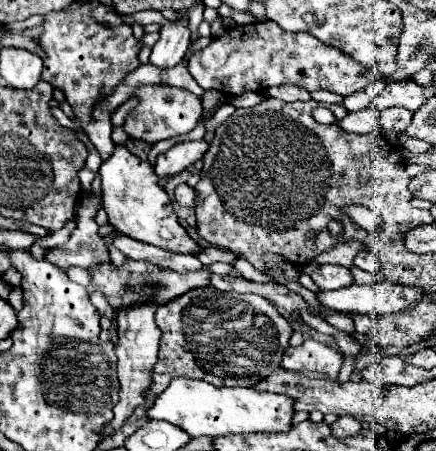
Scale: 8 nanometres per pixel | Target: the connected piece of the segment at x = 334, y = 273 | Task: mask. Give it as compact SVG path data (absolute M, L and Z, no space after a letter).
M320 266L312 272L312 280L320 290L338 290L354 284L354 278L344 266Z

